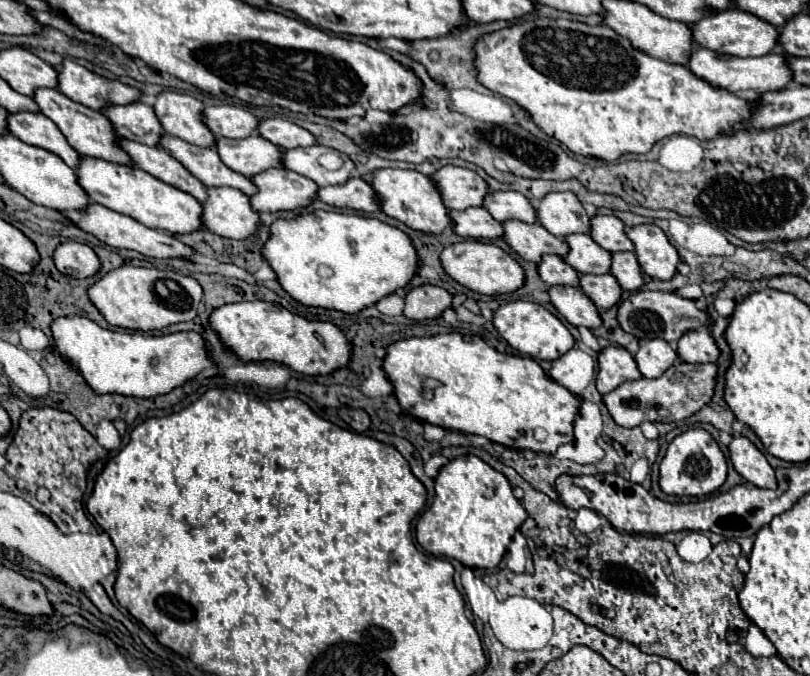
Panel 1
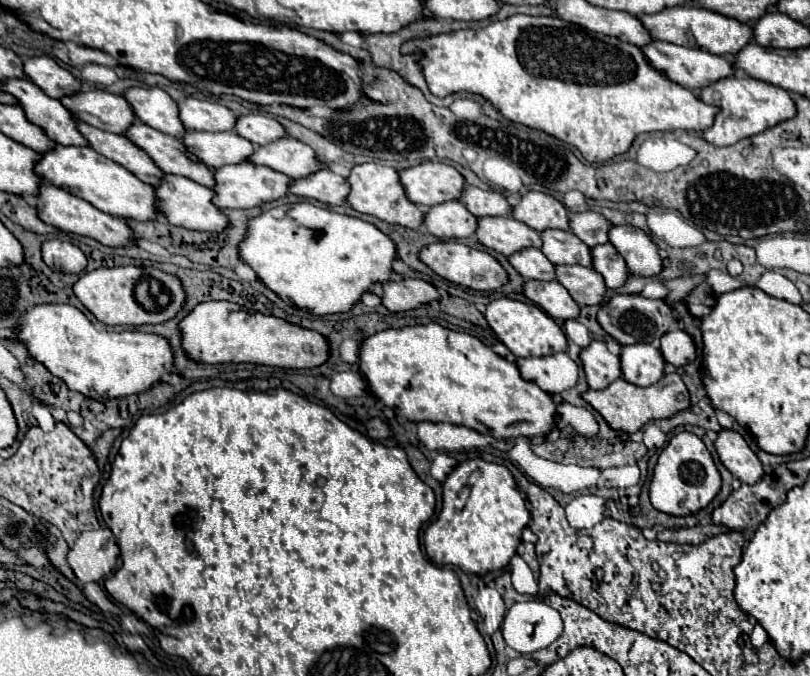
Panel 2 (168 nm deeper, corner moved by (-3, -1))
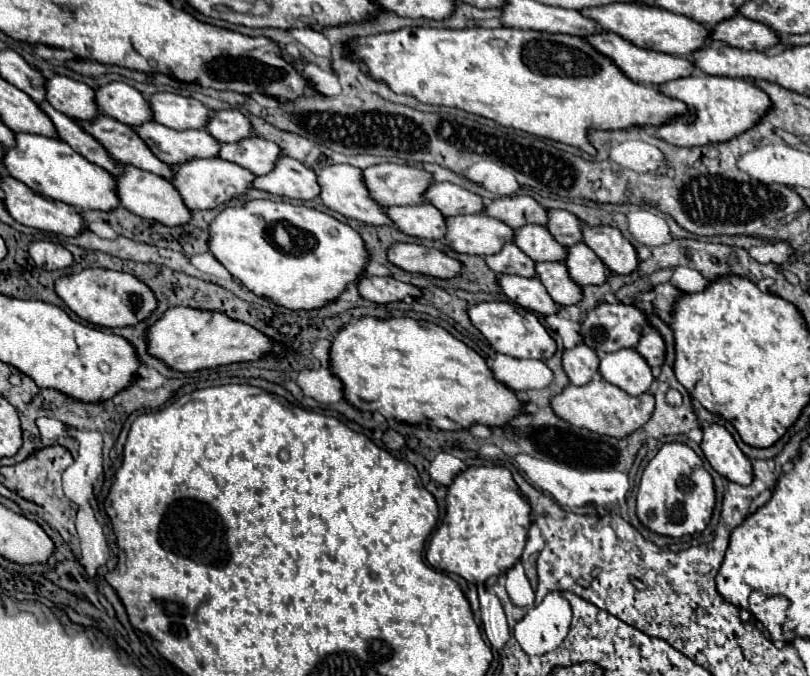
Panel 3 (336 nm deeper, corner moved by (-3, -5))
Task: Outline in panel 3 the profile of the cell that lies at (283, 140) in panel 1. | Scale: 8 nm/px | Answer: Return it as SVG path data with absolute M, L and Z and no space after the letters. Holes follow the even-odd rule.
M219 110L211 112L211 124L207 126L209 134L219 142L239 142L253 136L251 120L239 110Z

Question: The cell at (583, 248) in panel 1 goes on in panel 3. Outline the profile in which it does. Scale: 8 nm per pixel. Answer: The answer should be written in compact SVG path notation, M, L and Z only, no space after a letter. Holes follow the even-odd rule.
M527 224L515 230L515 244L535 262L561 262L567 258L567 248L559 244L545 226Z

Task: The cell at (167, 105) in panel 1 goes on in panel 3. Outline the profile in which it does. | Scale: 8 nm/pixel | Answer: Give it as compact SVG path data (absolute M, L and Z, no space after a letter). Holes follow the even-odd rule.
M111 82L99 88L95 94L97 94L97 104L103 110L103 114L123 124L141 126L153 120L149 100L139 90L135 90L133 86L125 82Z

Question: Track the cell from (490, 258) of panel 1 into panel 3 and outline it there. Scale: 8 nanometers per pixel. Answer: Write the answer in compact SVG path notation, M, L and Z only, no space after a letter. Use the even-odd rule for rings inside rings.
M395 244L389 250L389 262L395 266L433 278L455 278L461 274L461 262L437 248L421 244Z

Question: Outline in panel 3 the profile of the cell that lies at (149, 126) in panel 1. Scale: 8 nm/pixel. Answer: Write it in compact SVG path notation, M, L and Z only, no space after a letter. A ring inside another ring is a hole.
M53 76L47 80L47 102L75 120L91 122L99 116L93 88L67 76Z

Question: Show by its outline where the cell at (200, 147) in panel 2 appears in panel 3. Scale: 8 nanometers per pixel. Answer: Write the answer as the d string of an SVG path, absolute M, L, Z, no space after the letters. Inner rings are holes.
M157 122L135 128L145 144L167 164L185 164L195 158L217 158L221 144L207 130L173 130Z

